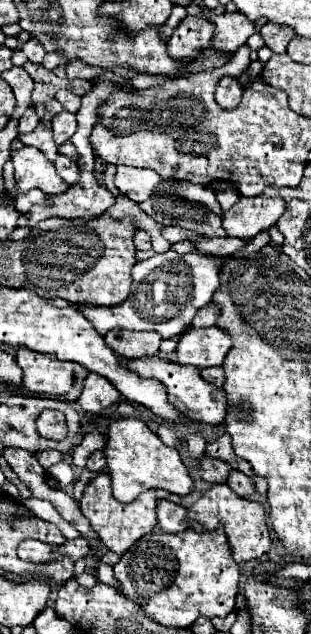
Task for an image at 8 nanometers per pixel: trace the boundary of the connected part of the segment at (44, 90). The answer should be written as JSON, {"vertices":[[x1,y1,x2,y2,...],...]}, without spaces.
{"vertices":[[26,62,24,64,24,70,32,76,34,80,34,92,32,92,32,102,38,104,38,102,48,102,56,96,56,92,60,88,66,88,66,90,72,90,70,86,66,86,64,80,60,80,52,70,46,70,44,66,40,64,32,64,32,62]]}

